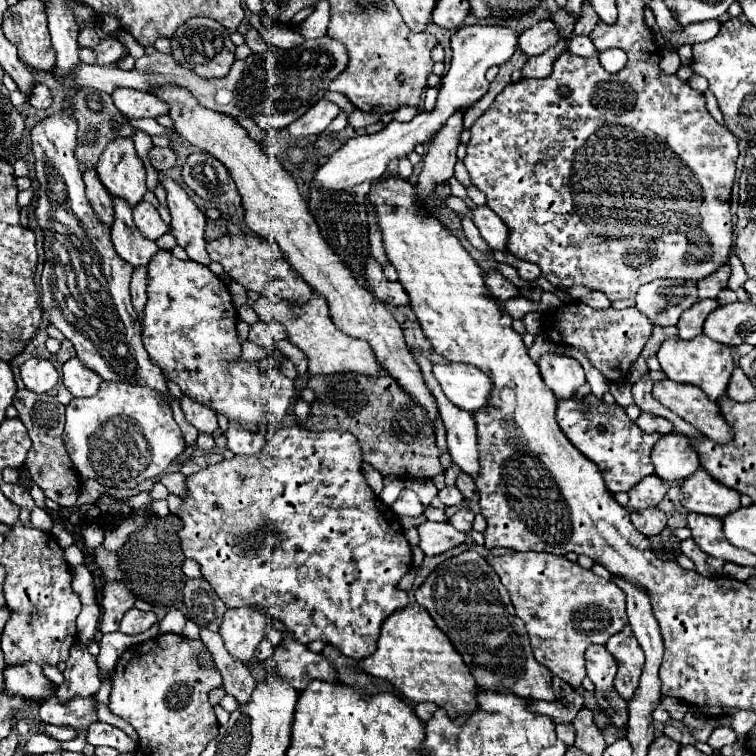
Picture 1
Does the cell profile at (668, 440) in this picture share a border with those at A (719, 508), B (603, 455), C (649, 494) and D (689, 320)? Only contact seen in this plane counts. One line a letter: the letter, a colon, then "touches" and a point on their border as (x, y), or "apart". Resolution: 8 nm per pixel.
A: touches (691, 474)
B: touches (650, 455)
C: touches (661, 478)
D: apart

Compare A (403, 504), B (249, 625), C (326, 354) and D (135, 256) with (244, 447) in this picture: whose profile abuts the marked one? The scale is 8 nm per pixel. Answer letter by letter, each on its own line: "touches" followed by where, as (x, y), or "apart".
A: apart
B: apart
C: apart
D: apart

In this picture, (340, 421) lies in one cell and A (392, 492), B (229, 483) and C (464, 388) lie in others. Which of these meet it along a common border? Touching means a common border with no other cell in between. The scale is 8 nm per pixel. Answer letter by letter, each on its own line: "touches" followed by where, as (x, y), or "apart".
A: touches (395, 477)
B: touches (338, 430)
C: apart

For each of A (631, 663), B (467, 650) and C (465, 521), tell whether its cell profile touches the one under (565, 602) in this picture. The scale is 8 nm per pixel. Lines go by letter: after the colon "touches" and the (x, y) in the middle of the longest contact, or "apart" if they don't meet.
A: touches (616, 633)
B: touches (513, 608)
C: apart

